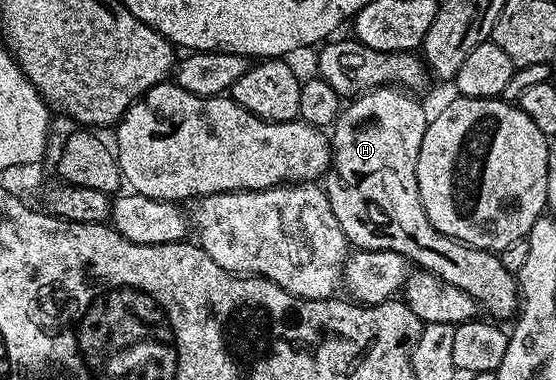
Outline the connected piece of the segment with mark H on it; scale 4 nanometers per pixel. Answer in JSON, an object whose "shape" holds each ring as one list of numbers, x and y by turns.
{"shape":[[391,84,377,86,375,90,359,94,351,101,354,102,351,106,349,103,345,107,344,113,335,120,332,127,332,157,330,169,324,175,328,204,351,247,396,252,415,267,440,276,440,280,448,280,448,284,456,284,460,292,468,292,468,296,478,301,479,307,486,309,487,306,495,314,495,319,513,319,520,309,518,279,504,268,501,257,475,246,465,246,463,242,456,242,442,234,424,212,416,180,416,164,420,156,420,144,424,140,428,113,414,98,417,97,413,93]]}

